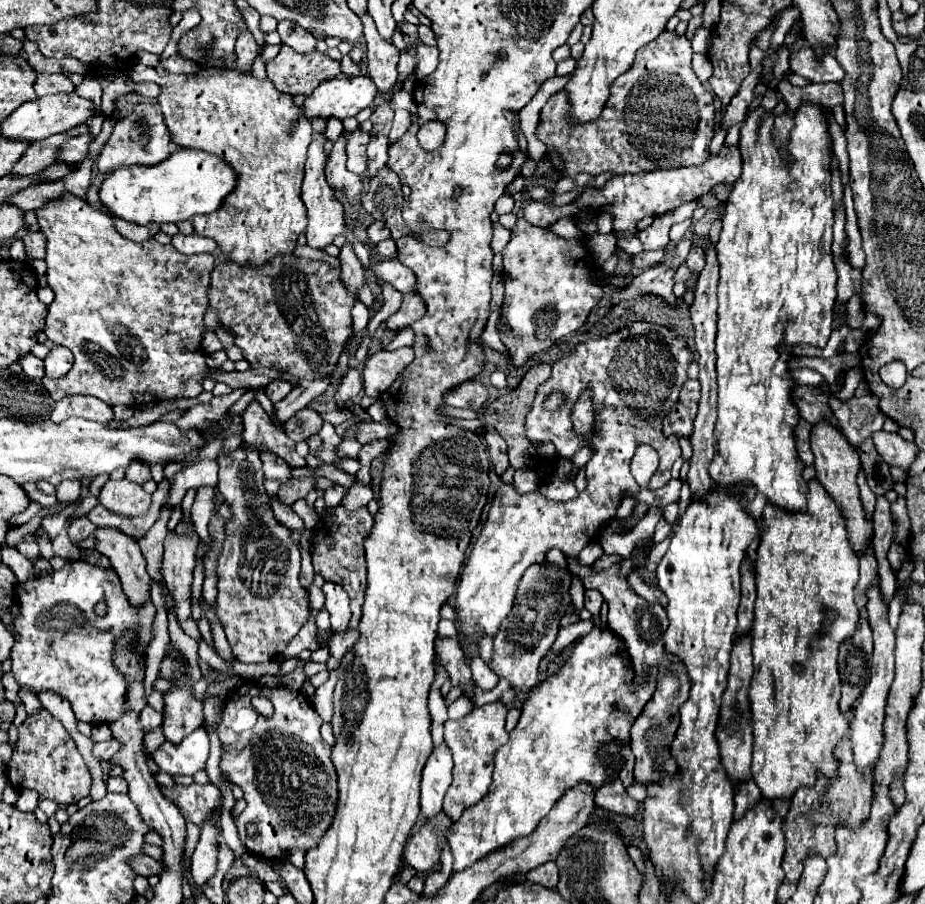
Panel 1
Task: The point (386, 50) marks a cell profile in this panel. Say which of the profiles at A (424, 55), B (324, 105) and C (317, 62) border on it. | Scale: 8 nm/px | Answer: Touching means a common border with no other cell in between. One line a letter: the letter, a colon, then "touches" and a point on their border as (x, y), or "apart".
A: apart
B: touches (374, 84)
C: apart

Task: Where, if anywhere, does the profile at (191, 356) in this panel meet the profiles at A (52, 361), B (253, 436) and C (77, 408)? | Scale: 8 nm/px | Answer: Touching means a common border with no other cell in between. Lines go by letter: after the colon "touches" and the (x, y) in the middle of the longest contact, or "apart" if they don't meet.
A: touches (72, 360)
B: apart
C: touches (87, 395)

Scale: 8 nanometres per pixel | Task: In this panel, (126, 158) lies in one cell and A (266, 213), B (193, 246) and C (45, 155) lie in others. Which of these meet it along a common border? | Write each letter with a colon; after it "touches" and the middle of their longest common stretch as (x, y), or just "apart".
A: touches (167, 129)
B: apart
C: apart

